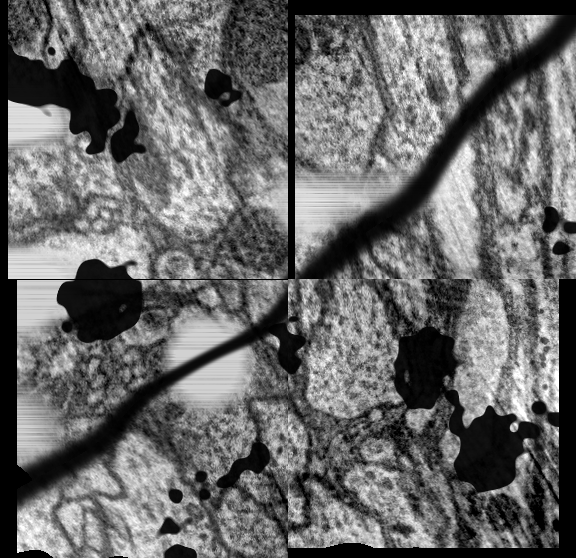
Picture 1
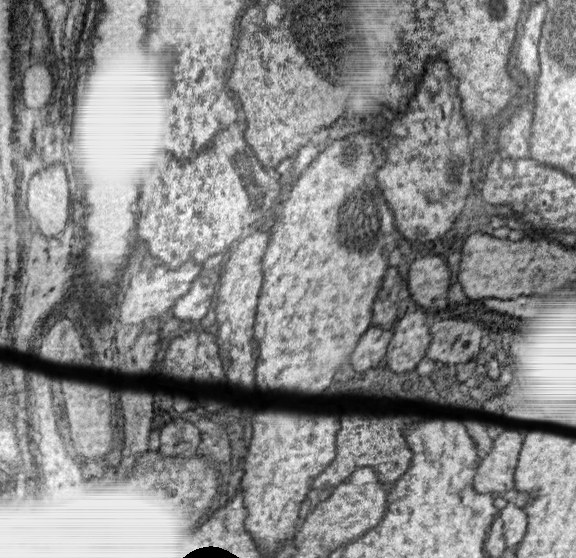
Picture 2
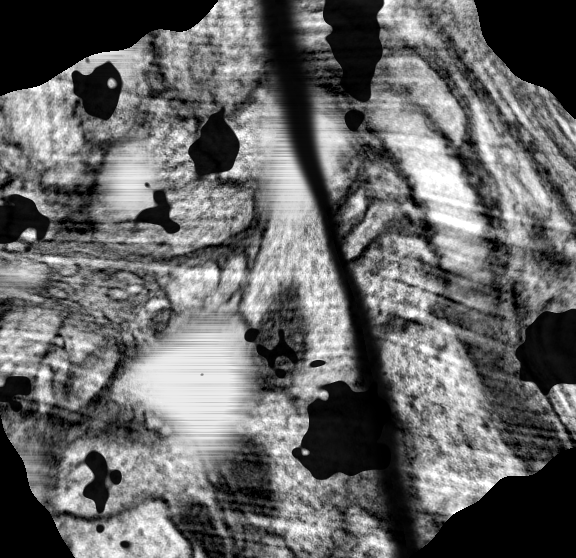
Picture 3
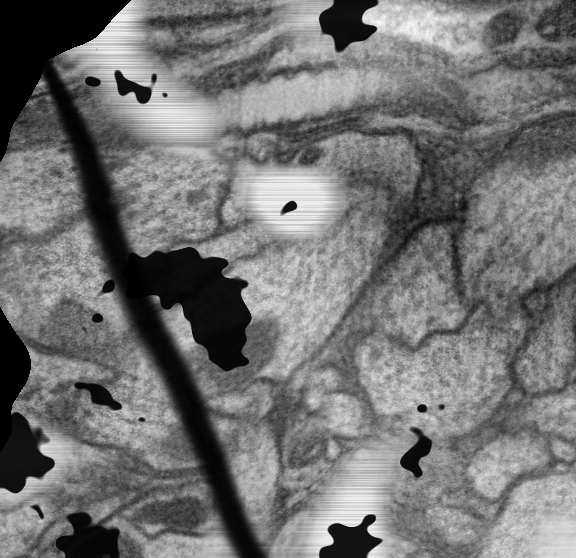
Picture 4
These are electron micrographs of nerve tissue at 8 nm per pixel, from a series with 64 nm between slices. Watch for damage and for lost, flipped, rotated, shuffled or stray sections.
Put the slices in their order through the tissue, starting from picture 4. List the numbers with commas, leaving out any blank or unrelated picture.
4, 3, 1, 2

